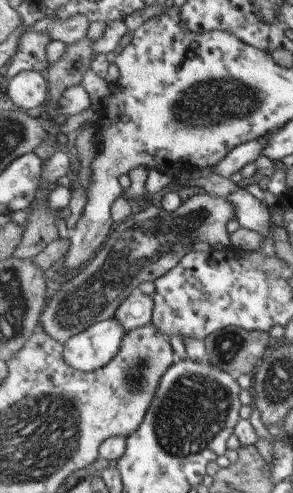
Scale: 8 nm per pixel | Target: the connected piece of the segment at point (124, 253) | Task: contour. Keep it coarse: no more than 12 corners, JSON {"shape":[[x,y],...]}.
{"shape":[[206,191],[153,202],[50,297],[66,344],[207,242],[230,250],[236,206]]}

